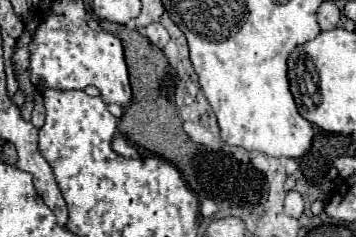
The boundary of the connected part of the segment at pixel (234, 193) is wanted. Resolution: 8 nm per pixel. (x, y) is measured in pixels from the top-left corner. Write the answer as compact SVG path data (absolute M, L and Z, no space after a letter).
M99 21L101 29L107 33L113 33L123 41L125 47L125 59L129 67L129 79L133 87L133 101L129 109L125 109L121 121L119 121L119 131L129 143L139 145L169 163L173 163L191 191L199 199L213 199L215 203L227 201L231 205L241 205L241 207L255 207L259 205L265 177L261 171L257 171L251 163L239 163L235 157L225 155L225 153L215 153L211 149L205 149L191 141L187 135L183 135L183 123L177 115L177 107L169 97L163 97L159 91L159 83L163 75L167 73L167 57L159 47L155 47L147 37L143 37L139 31L131 31L125 25L119 23L109 23L109 21Z

